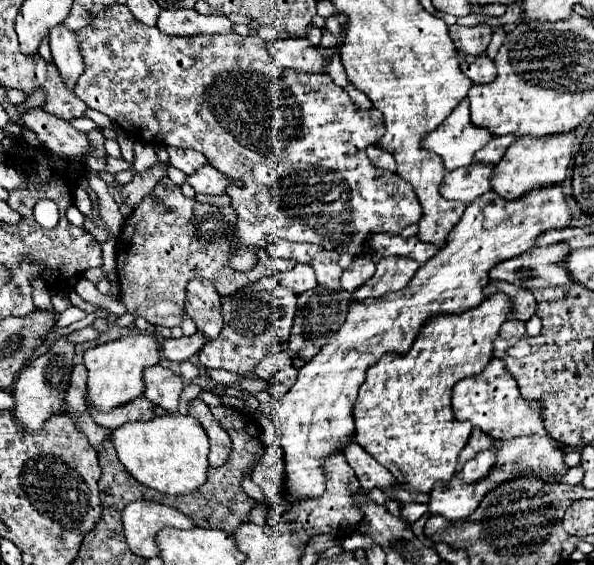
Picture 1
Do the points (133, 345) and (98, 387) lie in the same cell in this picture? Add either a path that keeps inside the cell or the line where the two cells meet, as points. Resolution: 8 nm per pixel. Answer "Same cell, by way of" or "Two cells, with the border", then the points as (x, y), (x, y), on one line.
Same cell, by way of (120, 371)

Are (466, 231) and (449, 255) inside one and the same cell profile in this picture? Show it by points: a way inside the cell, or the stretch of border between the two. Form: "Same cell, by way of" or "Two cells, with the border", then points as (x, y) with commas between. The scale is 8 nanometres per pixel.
Same cell, by way of (458, 244)

